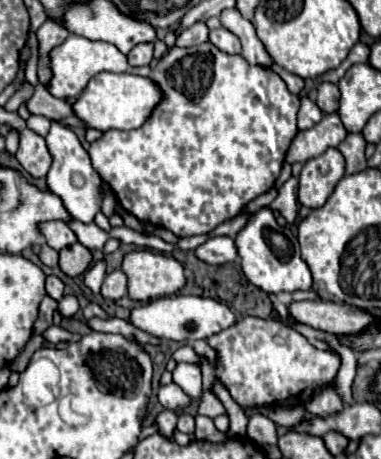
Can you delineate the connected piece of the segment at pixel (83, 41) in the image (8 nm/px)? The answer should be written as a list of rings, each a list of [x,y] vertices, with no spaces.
[[[68,35],[68,39],[62,45],[56,45],[50,51],[50,85],[46,85],[48,93],[58,97],[58,99],[74,99],[82,95],[82,89],[86,89],[90,77],[102,73],[102,71],[114,71],[114,73],[124,73],[128,71],[130,65],[126,61],[126,55],[120,53],[112,43],[104,41],[90,41],[86,37],[78,35]]]

